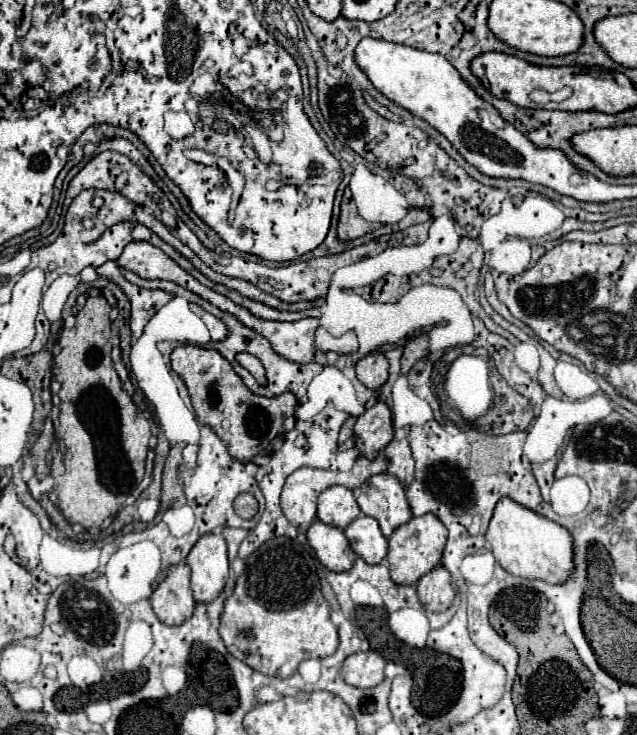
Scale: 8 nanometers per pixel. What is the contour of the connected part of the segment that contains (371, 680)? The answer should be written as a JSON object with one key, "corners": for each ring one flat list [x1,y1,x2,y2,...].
{"corners":[[376,651,352,653,342,665,342,677,354,687,376,687,384,681,384,667,386,661]]}

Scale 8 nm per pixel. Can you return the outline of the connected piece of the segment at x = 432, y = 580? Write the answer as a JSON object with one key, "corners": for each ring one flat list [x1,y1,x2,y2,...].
{"corners":[[442,565,434,567,424,577,420,577,416,591,418,591,422,607,426,611,434,611,434,613,446,611,452,605,454,595,456,595,450,573]]}

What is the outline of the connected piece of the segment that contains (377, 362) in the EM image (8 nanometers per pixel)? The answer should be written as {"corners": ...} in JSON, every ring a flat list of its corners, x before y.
{"corners":[[372,351,356,363,356,377,370,389,380,389,388,377,388,359,382,351]]}

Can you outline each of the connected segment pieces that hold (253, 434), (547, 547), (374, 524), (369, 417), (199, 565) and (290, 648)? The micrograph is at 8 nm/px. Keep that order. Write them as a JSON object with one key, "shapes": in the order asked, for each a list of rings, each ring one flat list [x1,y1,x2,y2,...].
{"shapes":[[[178,345,172,351,170,361,172,369,182,377,188,387,200,423,208,425,226,443,234,459,242,461,260,455,262,451,266,453,268,445,282,433,286,417,294,415,294,409,298,405,298,399,292,393,282,393,278,397,264,397,252,393,236,375,234,367,216,349]],[[502,497,496,503,494,515,486,531,486,541,490,543,490,549,496,561,512,575,546,579,550,583,558,583,558,581,564,581,566,575,572,571,570,533,558,523,552,523,550,519,544,519,542,515,528,511,526,507,520,507,508,497]],[[368,515,356,517,346,529,344,529,352,549,358,557,362,557,366,563,376,565,380,563,388,553,388,539,382,535,378,521]],[[378,401,374,407,366,409,354,425,356,449,360,455,376,455,380,447,386,447,392,441,392,413,384,401]],[[220,533,202,535,188,553,186,563,192,569,194,599,202,603,212,601,228,579,226,539]],[[276,537,266,541,250,557,246,557,246,569,238,577,232,595,224,601,224,613,220,617,220,637,228,651,248,663,252,669,286,679,296,673,298,665,310,657,328,657,338,647,336,625,330,621,328,601,320,593,320,581,316,575,316,563,312,553,294,539]]]}

